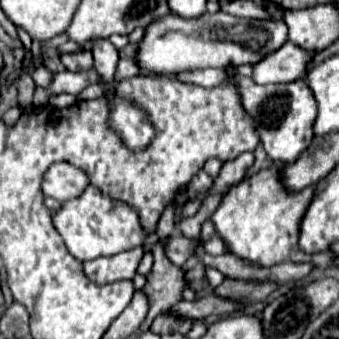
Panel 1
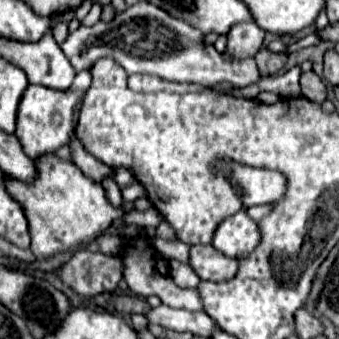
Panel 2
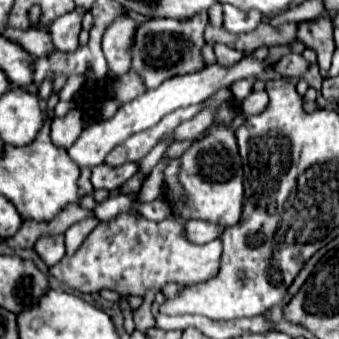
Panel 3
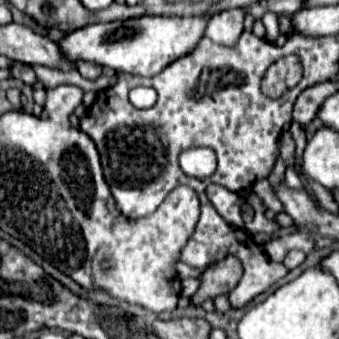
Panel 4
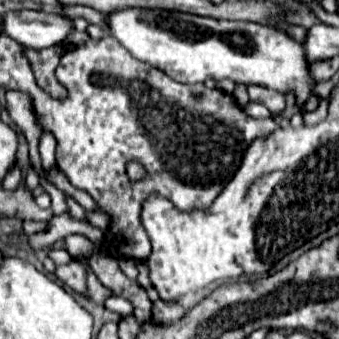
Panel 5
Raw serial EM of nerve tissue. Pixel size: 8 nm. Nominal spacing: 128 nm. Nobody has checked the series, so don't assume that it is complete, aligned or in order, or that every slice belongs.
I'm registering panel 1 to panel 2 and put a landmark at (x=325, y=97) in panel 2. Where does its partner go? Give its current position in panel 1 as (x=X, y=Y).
(x=13, y=97)

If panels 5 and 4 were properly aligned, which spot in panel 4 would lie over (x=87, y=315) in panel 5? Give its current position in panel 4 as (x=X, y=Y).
(x=251, y=315)

